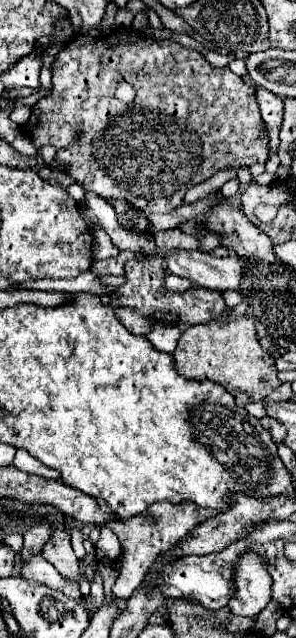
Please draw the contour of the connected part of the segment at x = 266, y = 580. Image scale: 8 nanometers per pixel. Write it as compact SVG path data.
M248 550L234 562L236 594L230 598L228 608L232 614L254 618L272 600L272 576L268 562L254 550Z

